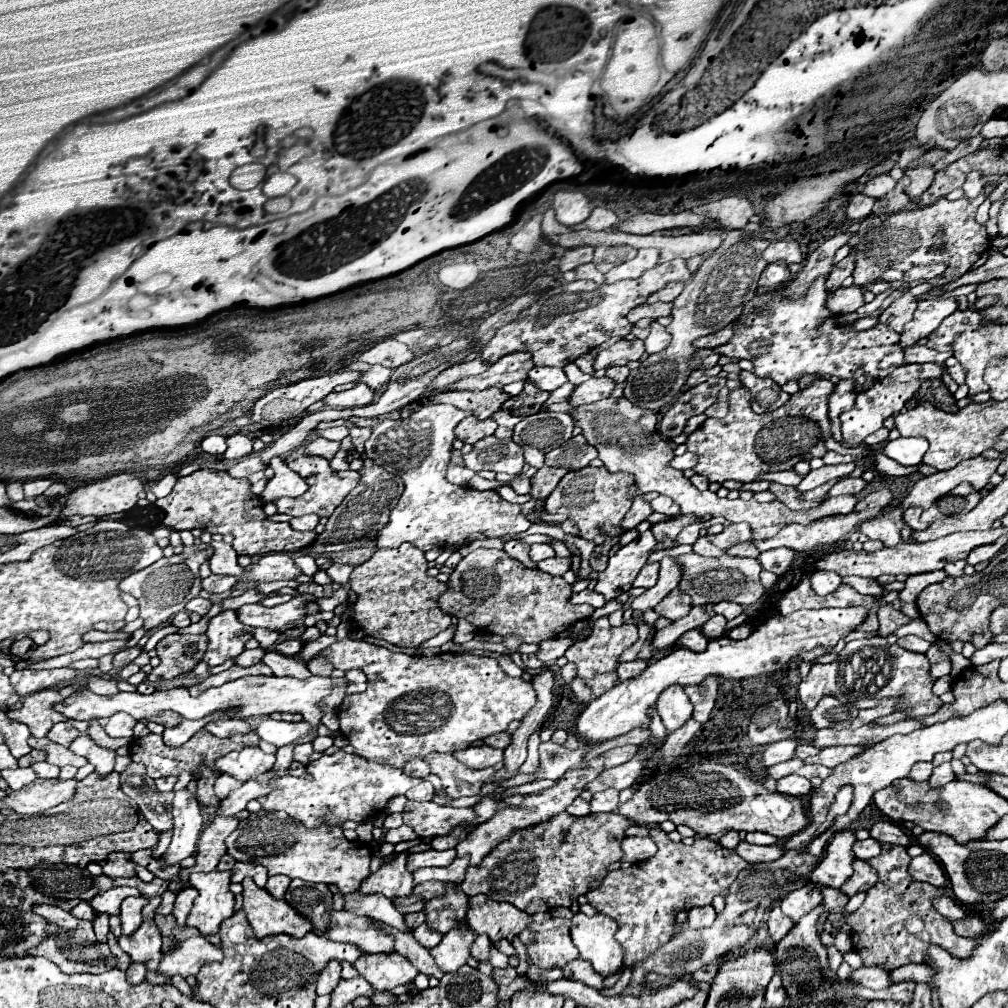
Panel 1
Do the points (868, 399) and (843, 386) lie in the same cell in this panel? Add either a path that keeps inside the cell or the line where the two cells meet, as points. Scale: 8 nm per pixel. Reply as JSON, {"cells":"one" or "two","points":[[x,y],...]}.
{"cells":"two","points":[[853,446],[852,444],[846,443],[843,440],[842,432],[840,429],[840,417],[843,412],[849,411],[855,405],[857,393]]}

